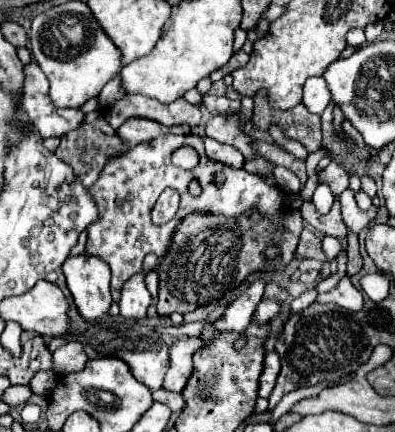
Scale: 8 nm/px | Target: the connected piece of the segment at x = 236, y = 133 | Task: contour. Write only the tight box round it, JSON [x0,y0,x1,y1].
[205,96,258,159]

